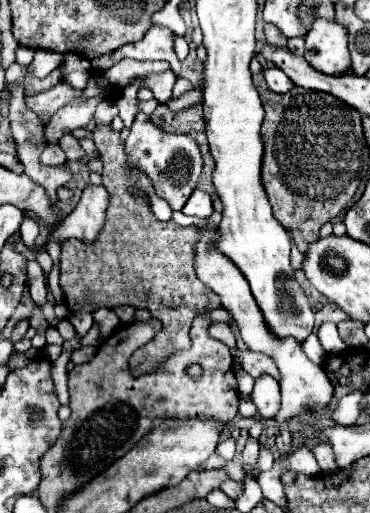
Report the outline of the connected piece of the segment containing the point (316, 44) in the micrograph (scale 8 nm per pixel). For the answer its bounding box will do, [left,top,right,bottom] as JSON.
[306,20,350,76]

